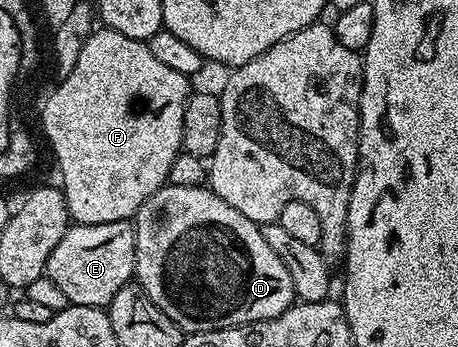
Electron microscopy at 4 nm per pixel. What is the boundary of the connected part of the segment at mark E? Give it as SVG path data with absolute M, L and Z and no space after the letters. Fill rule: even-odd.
M128 220L105 222L103 224L78 224L69 226L59 244L49 258L47 276L63 290L70 304L82 304L92 308L105 308L123 285L130 283L135 276L135 234L136 227Z

